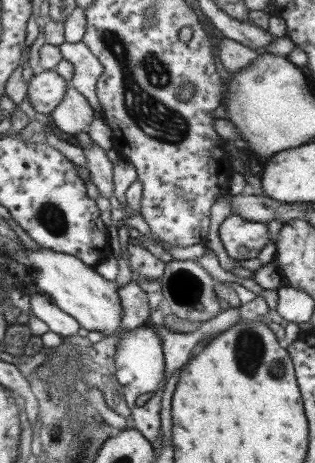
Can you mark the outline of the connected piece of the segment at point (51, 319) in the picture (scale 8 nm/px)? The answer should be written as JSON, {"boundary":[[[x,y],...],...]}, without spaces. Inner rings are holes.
{"boundary":[[[35,293],[30,295],[30,298],[31,311],[27,313],[29,316],[34,315],[45,322],[49,326],[49,331],[59,334],[61,338],[77,335],[80,325],[71,315],[61,311],[43,294]]]}

